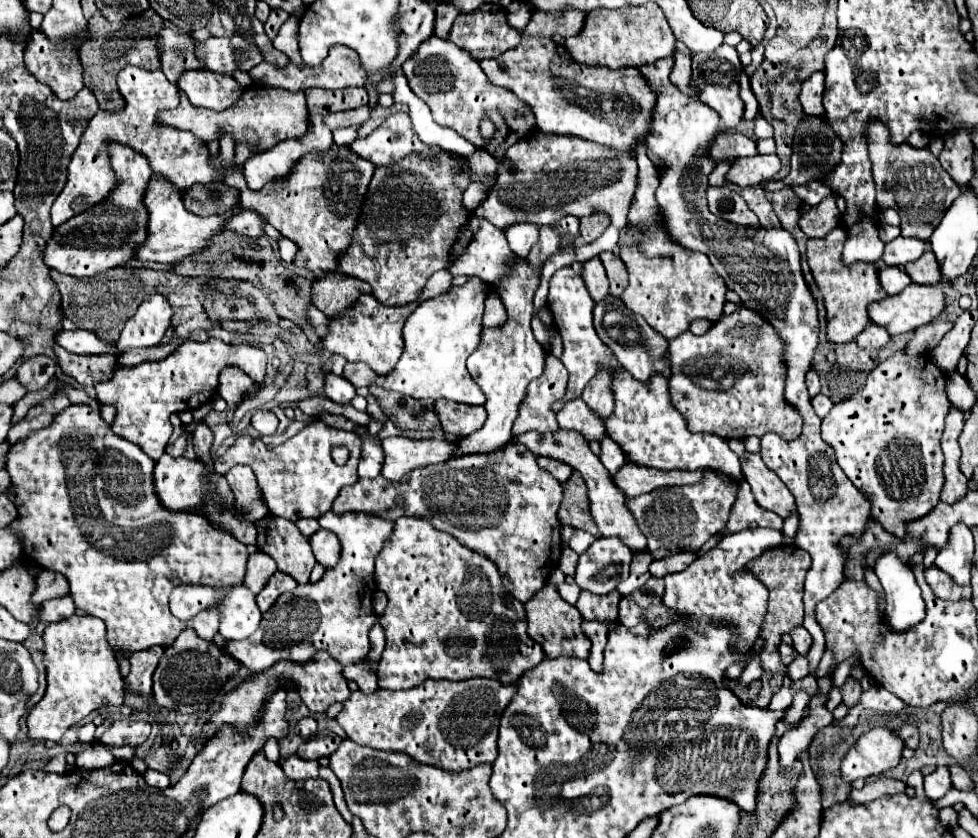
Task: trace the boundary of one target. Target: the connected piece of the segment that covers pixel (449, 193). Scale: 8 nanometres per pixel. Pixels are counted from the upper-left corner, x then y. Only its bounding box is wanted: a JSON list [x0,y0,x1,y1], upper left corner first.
[339,150,499,306]

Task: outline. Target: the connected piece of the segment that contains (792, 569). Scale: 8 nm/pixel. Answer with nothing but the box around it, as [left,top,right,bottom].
[749,544,809,676]

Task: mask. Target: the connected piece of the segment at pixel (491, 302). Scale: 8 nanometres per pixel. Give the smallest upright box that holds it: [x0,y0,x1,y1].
[483,291,507,328]

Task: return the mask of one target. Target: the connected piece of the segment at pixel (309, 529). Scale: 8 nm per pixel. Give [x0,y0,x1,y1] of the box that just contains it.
[297,518,319,538]

